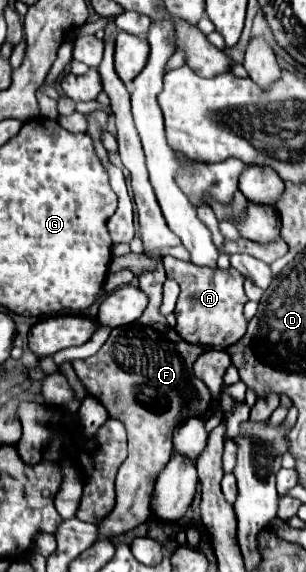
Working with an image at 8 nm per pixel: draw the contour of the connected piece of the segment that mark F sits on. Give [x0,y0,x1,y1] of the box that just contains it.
[72,255,212,541]

